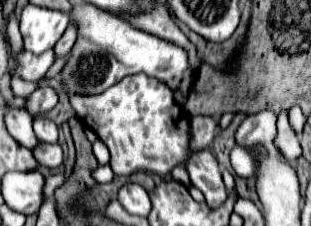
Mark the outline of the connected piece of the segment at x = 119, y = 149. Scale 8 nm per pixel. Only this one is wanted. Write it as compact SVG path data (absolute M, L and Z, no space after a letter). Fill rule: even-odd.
M145 74L127 76L101 94L83 96L69 92L69 100L85 126L91 128L107 144L111 152L111 168L117 176L131 176L143 170L159 174L163 178L175 166L183 164L189 172L191 184L203 192L211 210L219 208L227 200L229 194L221 180L221 170L215 154L211 150L191 152L191 122L187 118L187 112L175 102L173 92L157 78L149 78Z

